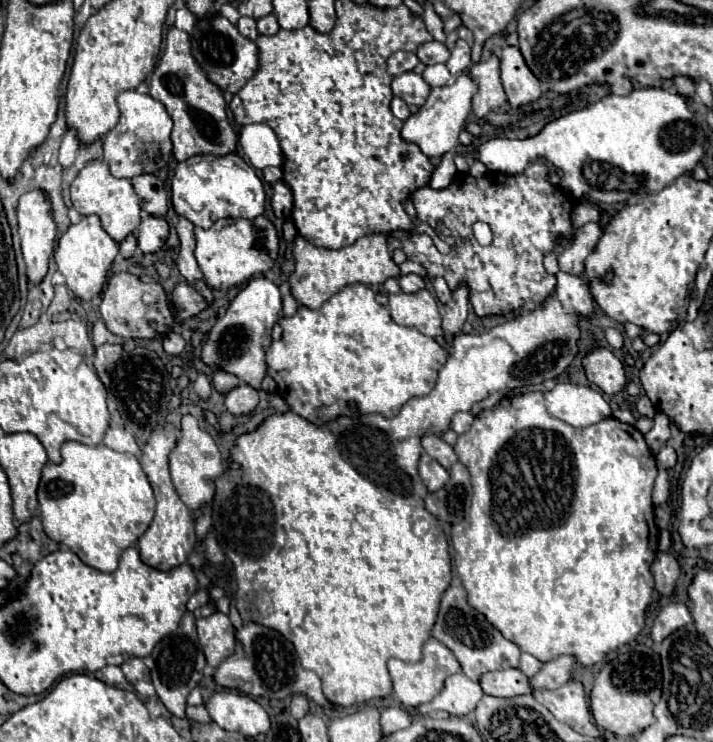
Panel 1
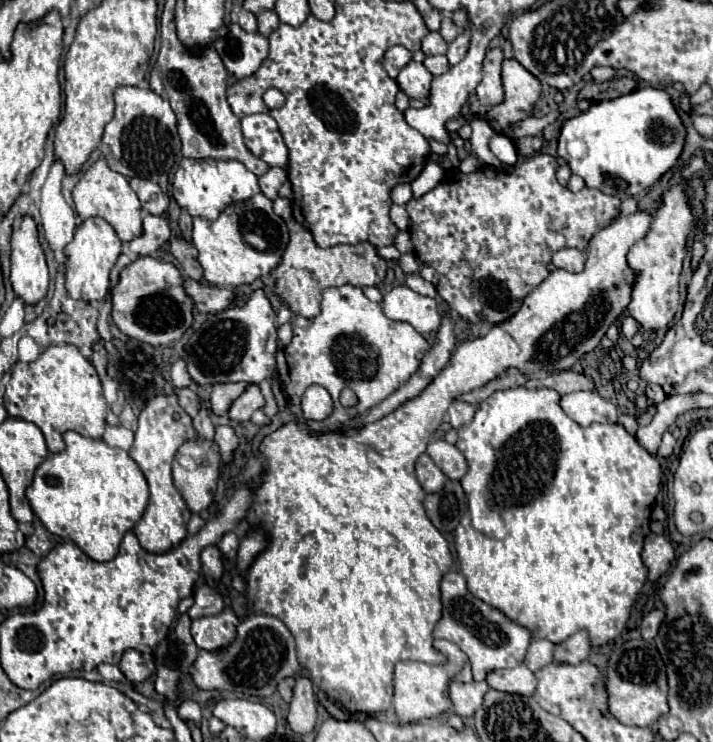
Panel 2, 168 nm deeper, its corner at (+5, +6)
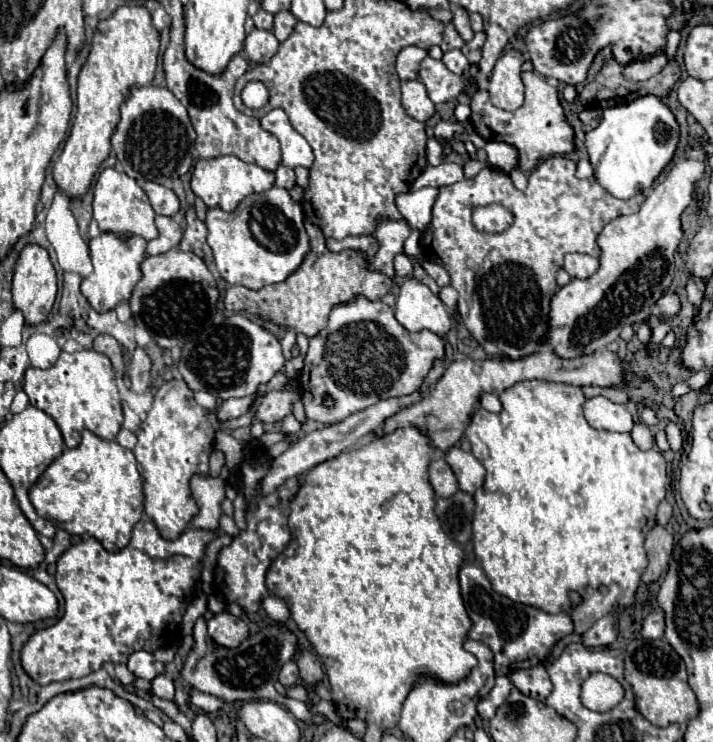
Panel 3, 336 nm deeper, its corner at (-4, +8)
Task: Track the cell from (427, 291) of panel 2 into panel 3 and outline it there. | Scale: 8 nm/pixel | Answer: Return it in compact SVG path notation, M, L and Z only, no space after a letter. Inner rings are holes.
M445 286L445 288L441 288L439 298L443 300L443 304L445 304L449 310L453 310L453 312L457 310L457 292L455 292L453 286Z

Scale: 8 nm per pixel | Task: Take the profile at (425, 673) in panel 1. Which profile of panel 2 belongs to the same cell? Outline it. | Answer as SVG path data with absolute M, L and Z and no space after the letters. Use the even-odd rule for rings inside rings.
M434 640L434 648L444 654L446 664L422 664L422 662L406 660L406 662L398 662L394 668L394 708L396 708L396 716L404 722L432 718L450 708L446 690L448 690L450 678L466 662L466 654L454 642L448 642L448 640Z

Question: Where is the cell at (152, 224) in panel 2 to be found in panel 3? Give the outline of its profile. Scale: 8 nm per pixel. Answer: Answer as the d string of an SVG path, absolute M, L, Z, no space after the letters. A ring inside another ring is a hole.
M157 216L155 224L159 230L159 236L147 244L147 254L157 256L171 248L177 248L183 238L183 228L169 216Z

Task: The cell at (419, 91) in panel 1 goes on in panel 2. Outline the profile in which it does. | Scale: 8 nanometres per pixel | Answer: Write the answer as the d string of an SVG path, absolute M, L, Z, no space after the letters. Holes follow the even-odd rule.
M408 62L396 82L400 86L402 92L406 92L406 96L410 98L418 98L418 100L426 100L428 98L428 90L430 90L430 82L432 82L432 74L424 68L424 64L418 64L418 62Z

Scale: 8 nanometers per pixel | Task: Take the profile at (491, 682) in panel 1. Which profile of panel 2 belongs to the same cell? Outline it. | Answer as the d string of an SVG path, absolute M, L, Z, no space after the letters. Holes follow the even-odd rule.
M524 664L510 670L492 670L486 676L486 682L494 690L520 696L532 696L536 690L536 678Z

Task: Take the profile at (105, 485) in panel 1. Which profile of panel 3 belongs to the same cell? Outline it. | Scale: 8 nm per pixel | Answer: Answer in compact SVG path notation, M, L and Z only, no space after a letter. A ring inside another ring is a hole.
M83 432L83 442L77 448L65 450L31 486L31 504L41 518L51 520L57 528L69 534L89 534L97 538L107 550L121 550L129 544L133 526L143 514L143 480L137 468L137 460L131 450L125 450L113 440L101 440L93 432Z

